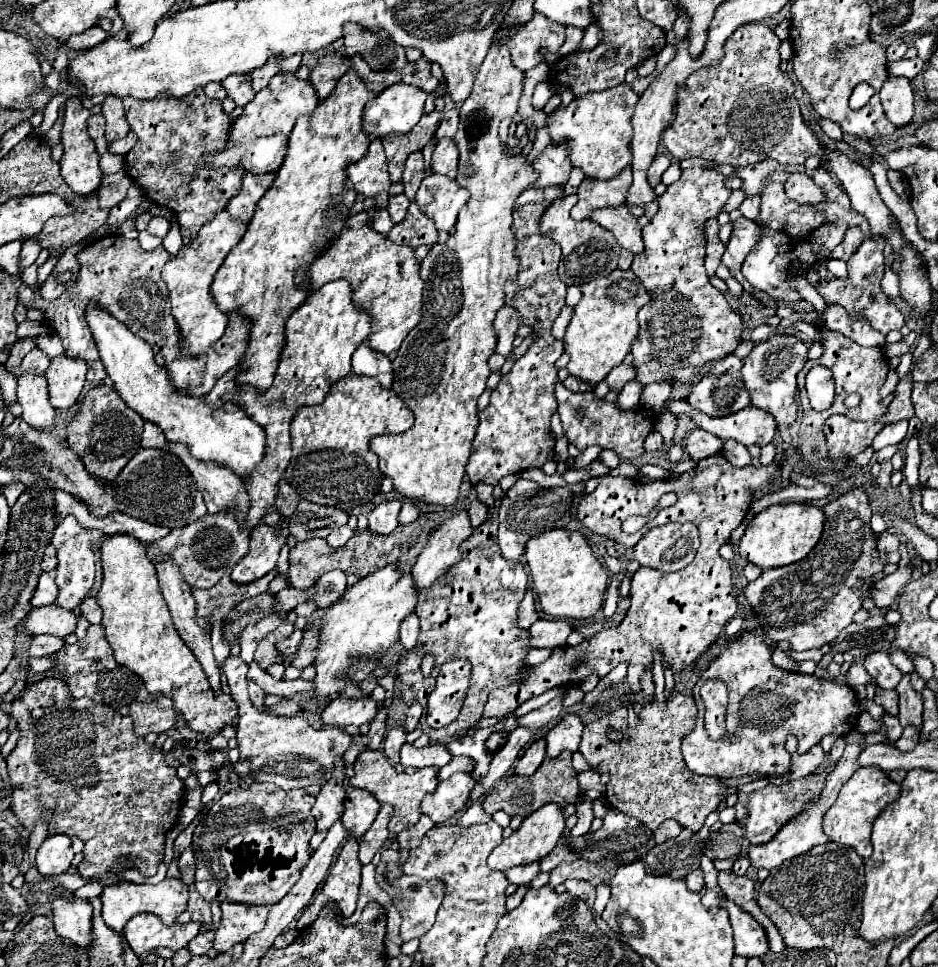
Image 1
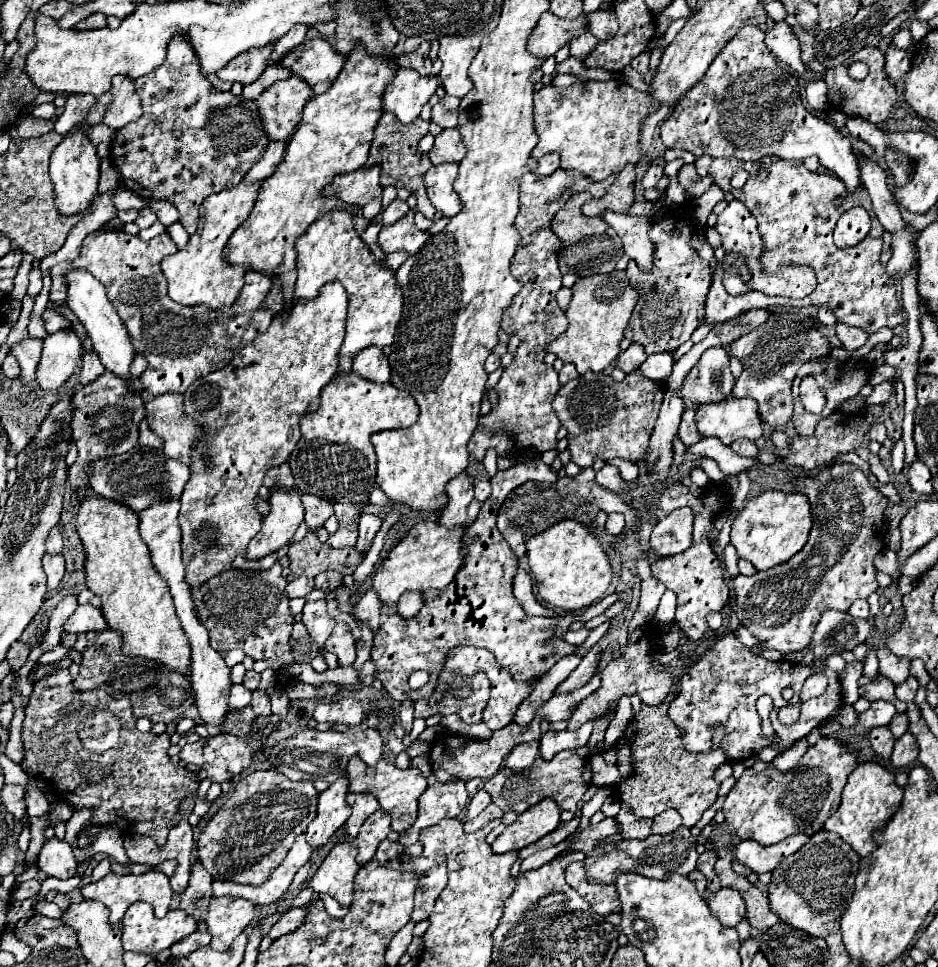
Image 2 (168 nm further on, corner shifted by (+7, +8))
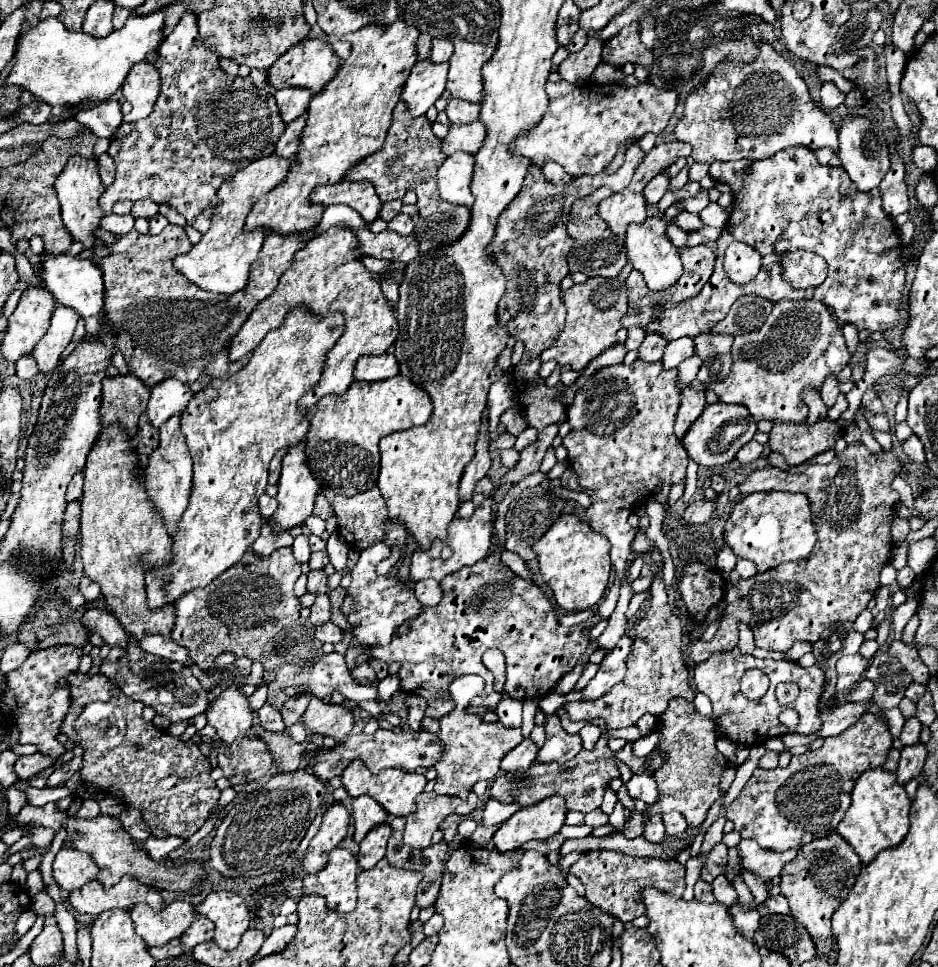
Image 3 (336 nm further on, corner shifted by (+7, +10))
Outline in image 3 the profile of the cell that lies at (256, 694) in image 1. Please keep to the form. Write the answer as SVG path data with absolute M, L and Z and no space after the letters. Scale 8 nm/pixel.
M264 704L258 710L258 718L260 718L260 726L264 730L270 730L270 732L284 732L286 730L286 724L282 720L282 714L278 710L272 710L270 704Z

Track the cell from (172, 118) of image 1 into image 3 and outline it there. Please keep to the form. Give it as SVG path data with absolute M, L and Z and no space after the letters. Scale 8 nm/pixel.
M192 10L184 12L178 26L170 36L166 36L164 46L160 46L160 60L154 64L162 76L162 90L156 102L154 112L140 122L126 124L122 122L114 140L110 142L108 154L116 164L116 180L100 198L100 206L106 214L112 212L114 202L118 200L142 200L150 198L156 204L168 204L176 208L186 220L188 226L194 226L202 234L210 230L210 220L216 206L216 190L224 180L242 170L252 160L270 156L276 150L276 142L282 136L286 124L280 118L276 100L272 94L258 90L250 76L230 76L220 70L220 58L208 50L198 34L196 16Z

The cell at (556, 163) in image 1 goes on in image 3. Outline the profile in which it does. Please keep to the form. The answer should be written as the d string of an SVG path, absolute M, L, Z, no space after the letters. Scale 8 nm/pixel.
M556 162L544 164L544 166L542 166L542 172L544 172L546 180L552 182L552 184L564 184L564 182L570 182L570 180L572 180L572 176L566 174L564 168L562 168L560 164L556 164Z

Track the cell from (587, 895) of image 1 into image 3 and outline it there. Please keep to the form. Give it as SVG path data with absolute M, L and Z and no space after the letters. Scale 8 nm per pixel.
M610 850L584 852L580 860L570 868L570 872L586 886L586 900L590 904L610 912L624 924L644 914L644 900L640 898L644 888L656 888L676 898L682 898L686 888L684 866L678 860L664 862L658 858L636 858L636 856L626 856L622 852L610 852Z

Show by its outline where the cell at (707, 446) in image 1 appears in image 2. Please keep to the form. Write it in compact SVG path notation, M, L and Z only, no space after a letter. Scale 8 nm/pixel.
M692 408L684 410L682 422L680 422L680 428L678 428L678 436L680 436L680 440L682 440L684 446L690 446L690 444L702 440L700 432L698 432L698 428L694 424L694 410Z

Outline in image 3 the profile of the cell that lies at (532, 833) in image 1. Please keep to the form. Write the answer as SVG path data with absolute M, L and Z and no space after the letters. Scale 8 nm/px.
M550 796L538 804L520 808L514 816L502 822L494 834L496 850L518 850L528 840L548 840L558 834L566 820L564 798Z

